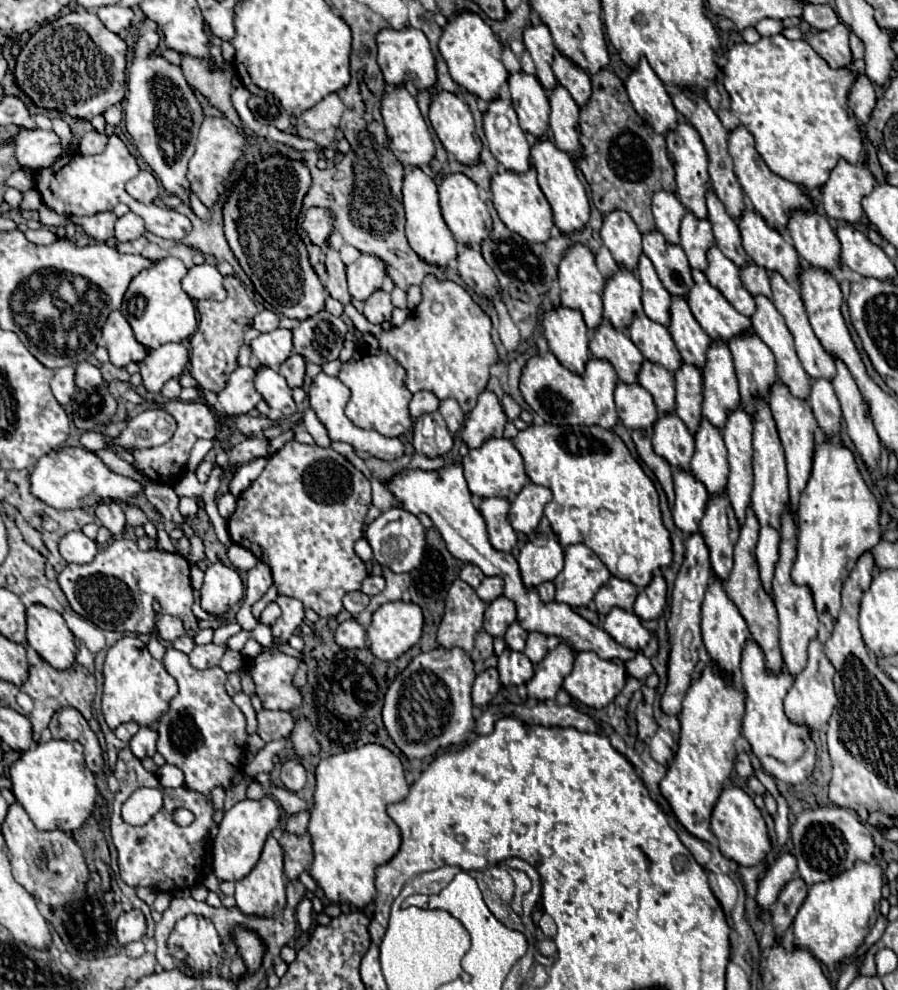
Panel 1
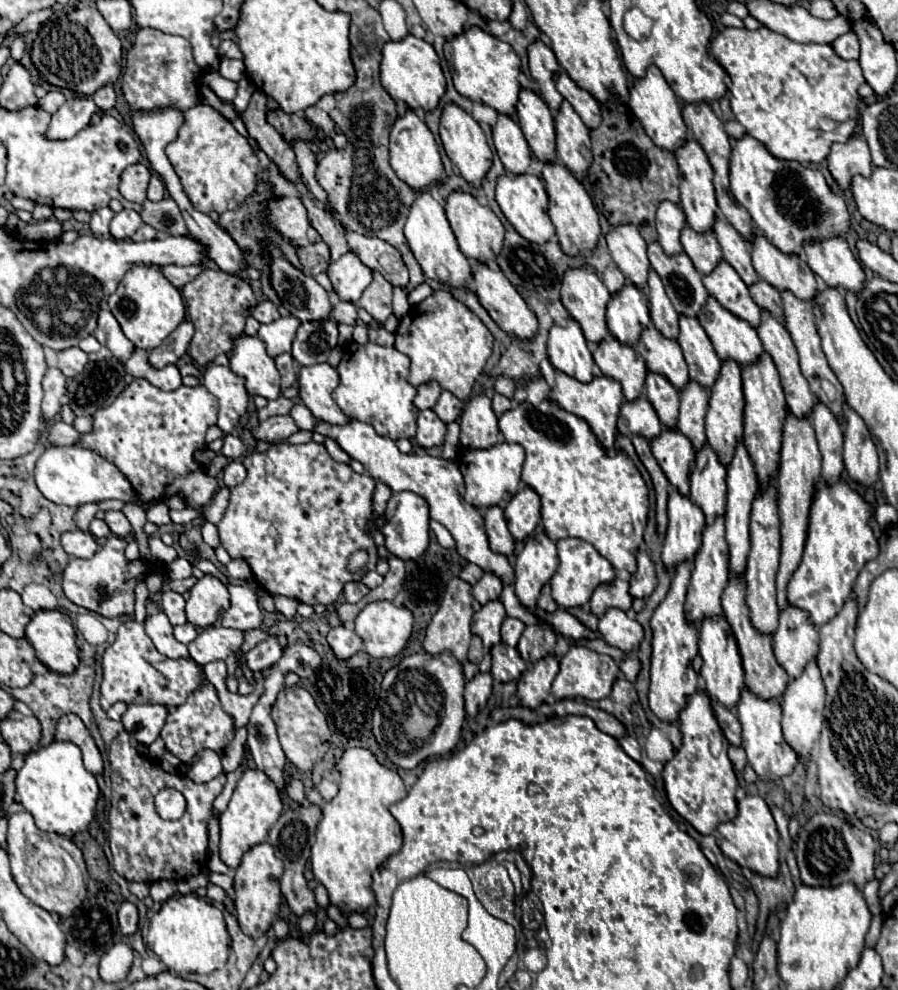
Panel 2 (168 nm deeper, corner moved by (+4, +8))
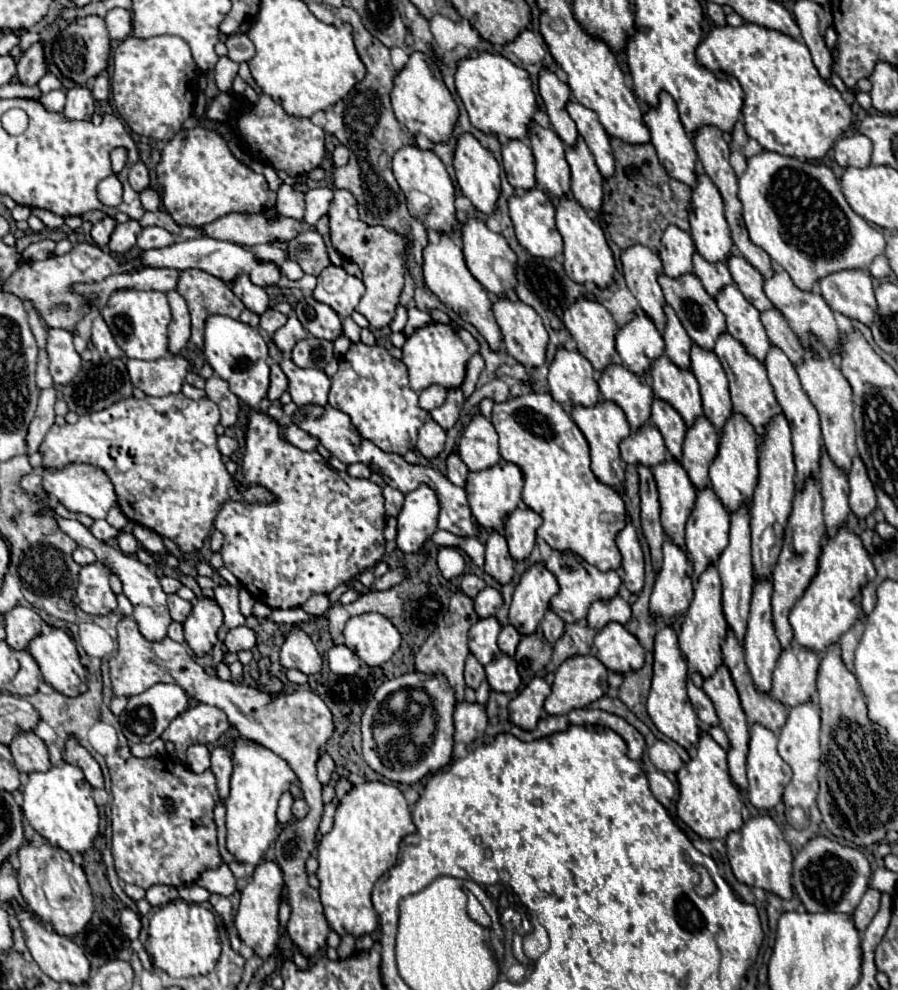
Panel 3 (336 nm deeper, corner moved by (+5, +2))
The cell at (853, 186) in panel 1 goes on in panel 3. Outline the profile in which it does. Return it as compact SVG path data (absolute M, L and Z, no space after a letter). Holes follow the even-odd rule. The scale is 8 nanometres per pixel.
M862 133L842 137L834 145L834 159L838 161L840 167L866 167L870 165L870 155L872 141Z

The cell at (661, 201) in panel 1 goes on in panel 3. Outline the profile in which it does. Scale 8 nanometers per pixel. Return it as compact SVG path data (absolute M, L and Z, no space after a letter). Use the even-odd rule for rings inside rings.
M670 225L662 235L660 259L664 265L664 273L670 279L678 279L686 273L692 273L692 255L696 253L694 241L690 233Z

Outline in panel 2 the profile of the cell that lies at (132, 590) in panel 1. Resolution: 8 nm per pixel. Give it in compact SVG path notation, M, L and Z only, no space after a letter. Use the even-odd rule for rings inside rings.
M111 537L105 545L91 557L91 559L71 559L63 571L63 593L69 601L79 607L85 607L93 613L103 617L133 617L135 605L135 587L143 577L151 573L161 573L163 577L169 575L167 565L157 563L143 563L141 559L129 561L125 557L127 541L119 537Z

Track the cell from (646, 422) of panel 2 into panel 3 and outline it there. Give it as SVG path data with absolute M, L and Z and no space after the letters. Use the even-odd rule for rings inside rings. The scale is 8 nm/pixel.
M646 423L642 429L634 431L626 441L620 445L620 455L628 465L644 465L656 467L668 459L668 449L660 431Z

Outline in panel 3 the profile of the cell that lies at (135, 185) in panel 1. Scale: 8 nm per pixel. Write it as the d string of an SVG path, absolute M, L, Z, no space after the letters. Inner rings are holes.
M142 161L134 163L130 167L130 173L128 173L128 181L130 181L130 187L136 191L136 193L142 193L148 185L150 185L150 177L148 177L148 169Z

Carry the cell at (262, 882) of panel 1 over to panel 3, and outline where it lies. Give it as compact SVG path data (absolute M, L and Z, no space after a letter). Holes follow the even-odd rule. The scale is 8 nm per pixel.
M262 861L258 863L256 873L252 875L252 881L242 889L240 905L236 911L236 929L238 937L242 939L244 945L248 945L260 959L270 957L270 953L276 949L278 941L278 905L280 897L284 891L284 881L282 881L282 871L276 863L272 861Z

